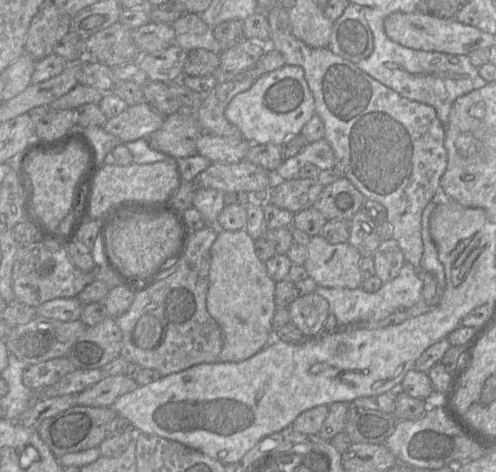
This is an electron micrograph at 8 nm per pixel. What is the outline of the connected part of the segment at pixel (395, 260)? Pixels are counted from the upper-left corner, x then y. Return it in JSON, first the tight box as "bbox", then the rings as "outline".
{"bbox":[372,239,406,283],"outline":[[[394,239],[381,241],[372,256],[375,275],[384,283],[394,279],[406,263],[404,255]]]}

